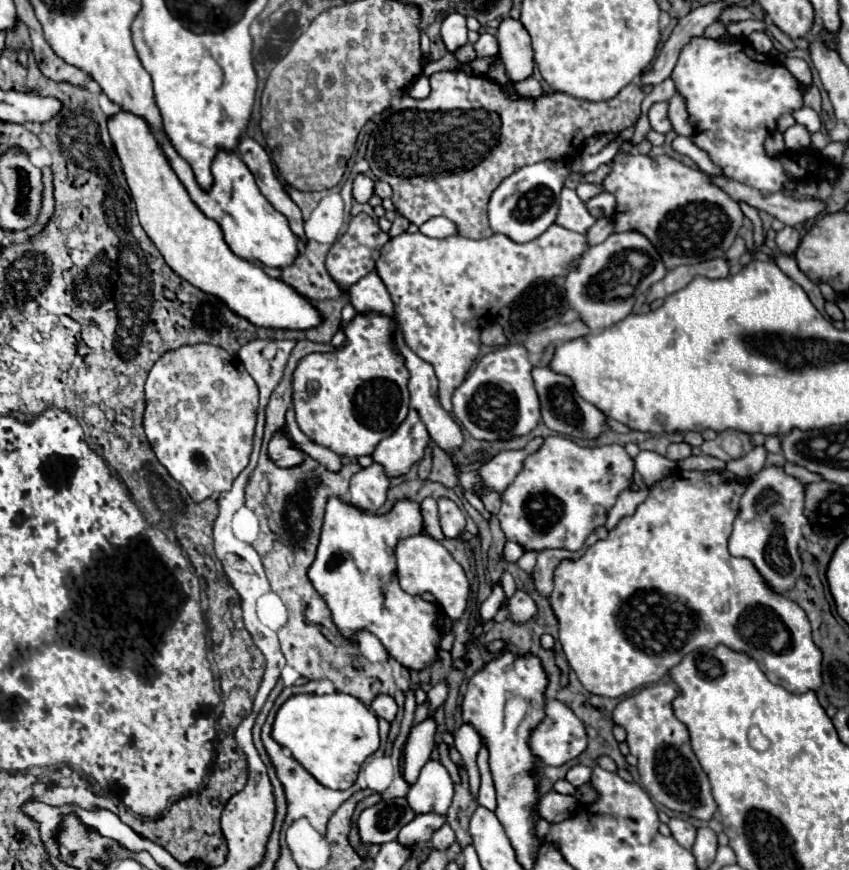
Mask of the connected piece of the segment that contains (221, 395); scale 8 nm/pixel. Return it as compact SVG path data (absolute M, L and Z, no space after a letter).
M196 343L166 351L150 369L146 379L146 409L142 427L156 459L166 467L170 477L188 491L194 503L202 503L204 499L230 491L234 479L246 469L252 453L256 411L256 383L252 381L244 365L240 365L240 359L236 355L230 355L222 347Z

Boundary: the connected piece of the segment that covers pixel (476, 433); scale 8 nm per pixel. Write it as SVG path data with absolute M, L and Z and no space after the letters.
M504 345L484 355L476 369L456 389L454 415L470 431L474 439L496 441L530 433L540 419L540 401L532 383L530 353L524 345Z

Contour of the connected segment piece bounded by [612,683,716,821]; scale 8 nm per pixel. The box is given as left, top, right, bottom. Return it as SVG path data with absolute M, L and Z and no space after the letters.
M674 683L650 685L636 695L622 699L612 713L612 719L616 725L626 729L626 743L630 745L630 753L638 757L638 773L652 799L672 811L708 821L716 811L716 803L710 793L706 773L702 771L694 753L690 753L688 729L672 713L670 703L676 695L678 689Z

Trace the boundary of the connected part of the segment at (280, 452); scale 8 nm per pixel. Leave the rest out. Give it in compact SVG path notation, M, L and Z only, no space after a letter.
M276 433L270 441L270 447L268 447L268 455L272 457L272 461L280 467L292 467L292 465L298 465L302 459L304 459L304 453L290 447L290 441L282 435L282 433Z

